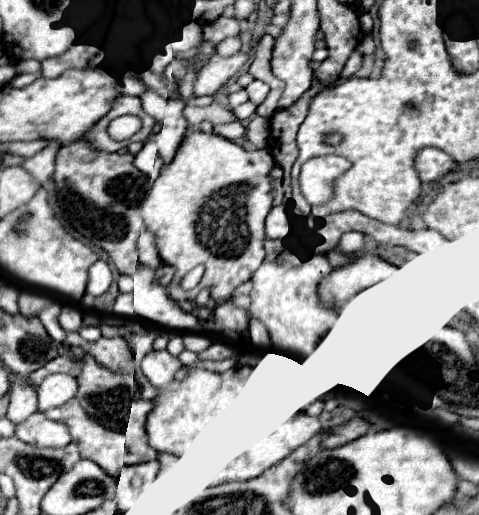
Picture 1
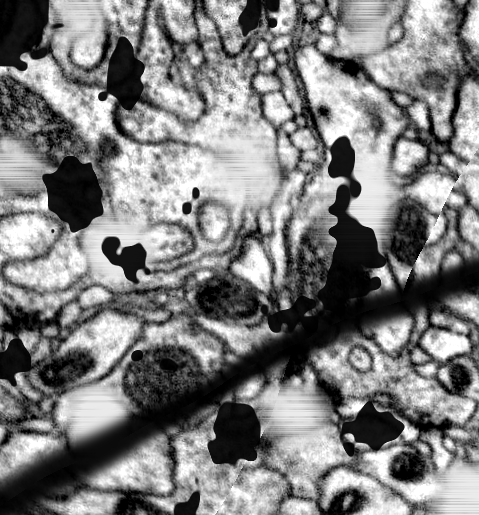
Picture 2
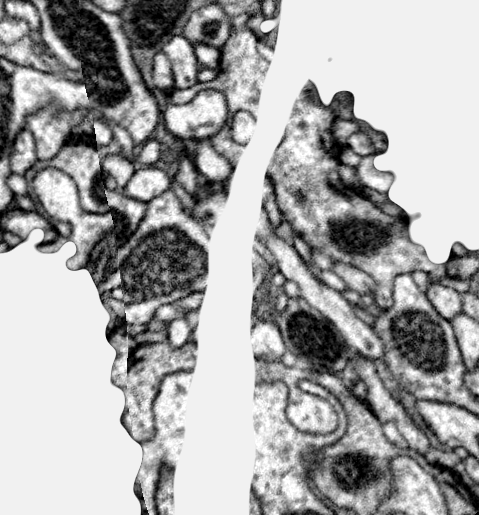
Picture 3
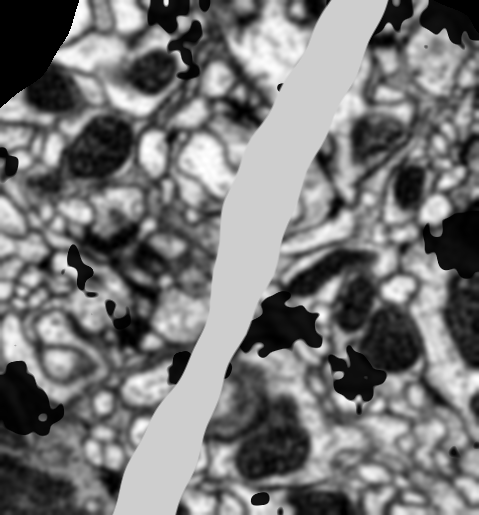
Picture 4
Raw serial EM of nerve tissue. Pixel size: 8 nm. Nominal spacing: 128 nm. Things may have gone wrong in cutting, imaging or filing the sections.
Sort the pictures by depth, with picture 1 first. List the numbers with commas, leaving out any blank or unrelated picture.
1, 2, 3, 4

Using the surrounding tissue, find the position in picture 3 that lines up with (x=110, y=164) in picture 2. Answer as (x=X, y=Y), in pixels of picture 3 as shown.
(x=292, y=503)

